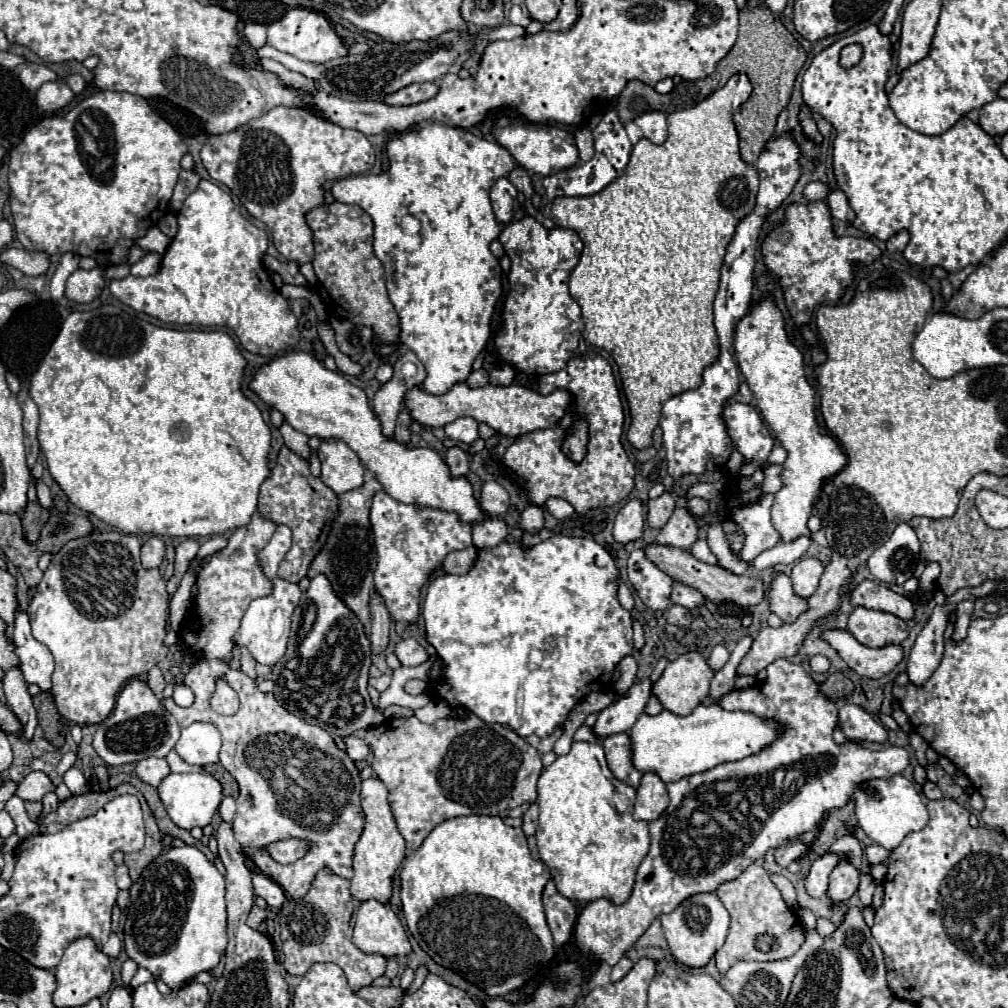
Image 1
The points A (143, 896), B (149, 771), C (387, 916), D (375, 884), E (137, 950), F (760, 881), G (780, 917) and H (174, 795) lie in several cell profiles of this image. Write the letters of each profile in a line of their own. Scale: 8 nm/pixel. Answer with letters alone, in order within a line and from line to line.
A E
B
C
D
F G
H

